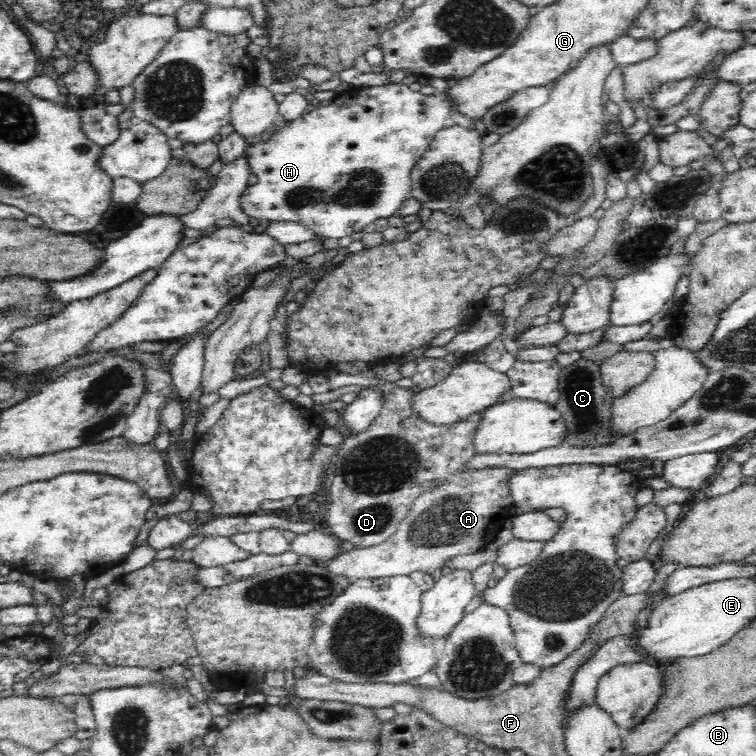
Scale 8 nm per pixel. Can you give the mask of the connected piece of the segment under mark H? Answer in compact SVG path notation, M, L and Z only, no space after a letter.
M388 84L388 86L374 87L353 87L347 91L337 93L328 106L317 107L314 103L313 110L303 112L300 116L287 121L284 127L280 127L278 131L267 142L253 142L251 140L250 147L250 165L252 165L251 183L242 194L242 209L246 211L249 217L264 218L269 221L298 221L312 229L318 237L322 238L342 238L342 236L350 236L354 232L364 230L374 220L378 218L390 218L397 214L400 206L411 198L411 168L416 161L427 151L430 143L434 141L436 134L443 130L448 124L450 115L458 112L458 101L454 95L450 93L442 93L430 89L423 91L411 91L408 85Z

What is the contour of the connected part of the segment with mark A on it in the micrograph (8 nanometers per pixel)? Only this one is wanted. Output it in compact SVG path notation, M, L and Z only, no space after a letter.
M489 469L460 477L452 474L448 486L434 492L426 491L419 496L389 542L366 550L346 551L320 565L332 576L341 576L351 583L362 579L408 575L412 571L432 573L436 568L442 568L446 559L476 554L496 538L504 521L509 518L508 510L514 505L510 487L520 473L518 470Z

